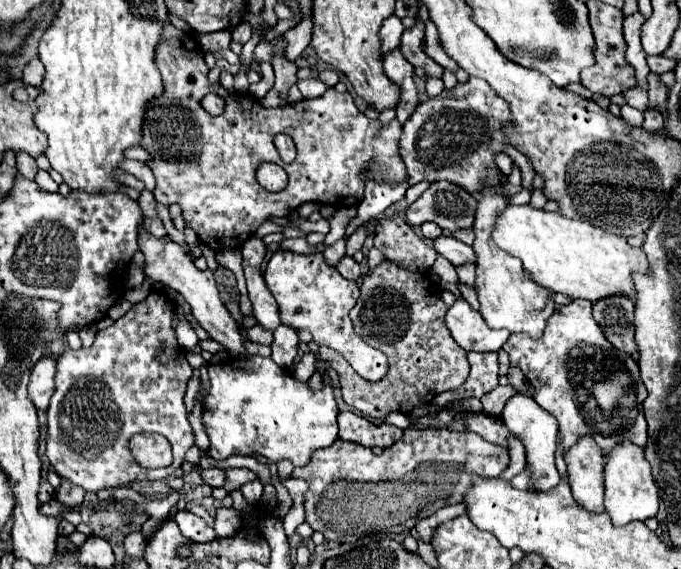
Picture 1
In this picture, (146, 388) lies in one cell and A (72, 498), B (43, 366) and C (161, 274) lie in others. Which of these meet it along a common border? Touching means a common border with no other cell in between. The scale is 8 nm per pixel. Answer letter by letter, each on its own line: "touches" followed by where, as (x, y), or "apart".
A: touches (74, 484)
B: touches (54, 383)
C: touches (143, 299)

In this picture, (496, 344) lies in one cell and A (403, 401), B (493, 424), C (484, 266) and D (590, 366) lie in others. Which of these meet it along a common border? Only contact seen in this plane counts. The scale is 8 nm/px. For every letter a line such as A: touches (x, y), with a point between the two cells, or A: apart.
A: touches (451, 333)
B: apart
C: touches (490, 326)
D: touches (506, 340)

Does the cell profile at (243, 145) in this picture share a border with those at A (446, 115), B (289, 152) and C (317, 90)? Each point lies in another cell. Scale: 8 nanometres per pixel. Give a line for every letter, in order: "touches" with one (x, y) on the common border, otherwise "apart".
A: touches (387, 181)
B: touches (279, 153)
C: touches (317, 96)

